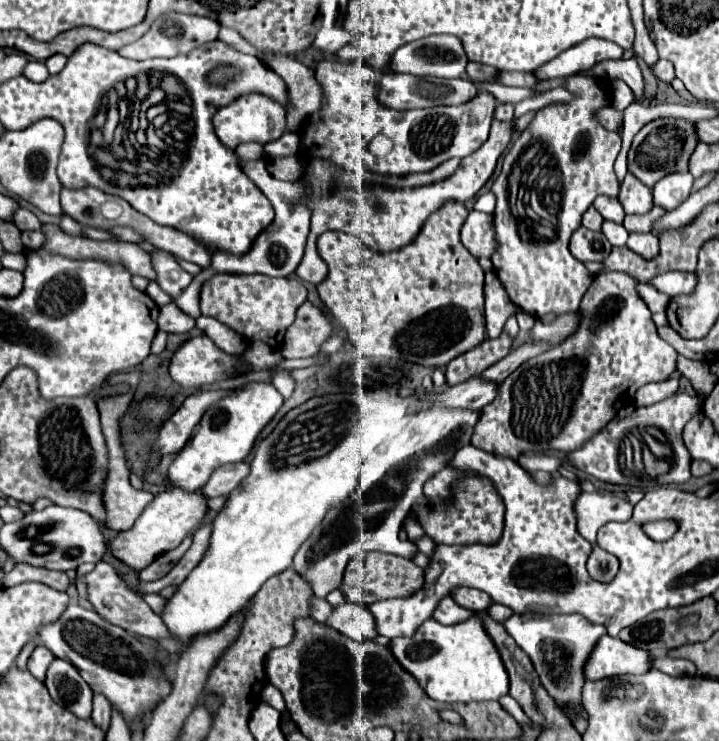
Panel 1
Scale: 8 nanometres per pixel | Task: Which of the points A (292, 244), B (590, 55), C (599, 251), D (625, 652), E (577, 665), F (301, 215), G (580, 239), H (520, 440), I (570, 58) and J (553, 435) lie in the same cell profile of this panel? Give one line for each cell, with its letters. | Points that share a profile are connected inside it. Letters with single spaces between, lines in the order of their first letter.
A F
B I
C G
D
E
H J

